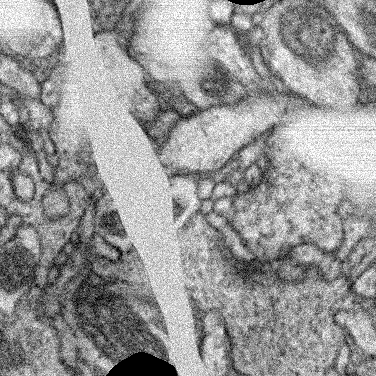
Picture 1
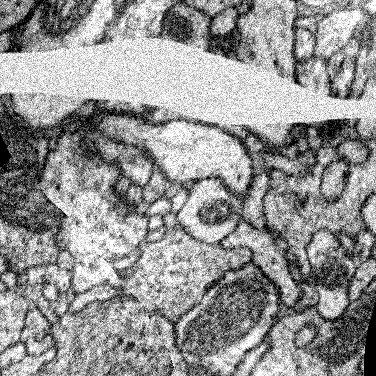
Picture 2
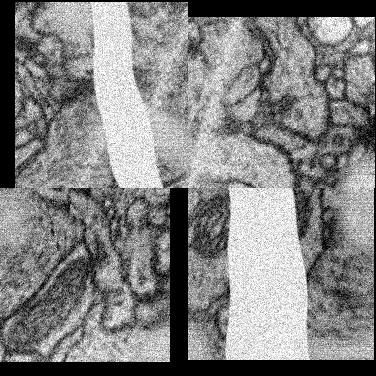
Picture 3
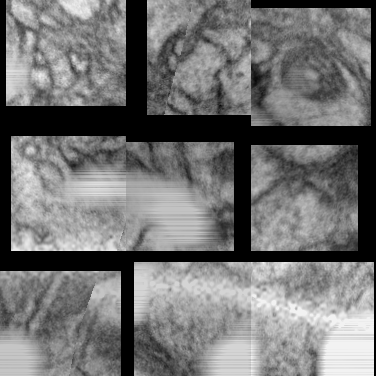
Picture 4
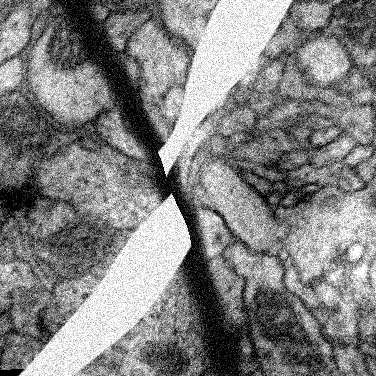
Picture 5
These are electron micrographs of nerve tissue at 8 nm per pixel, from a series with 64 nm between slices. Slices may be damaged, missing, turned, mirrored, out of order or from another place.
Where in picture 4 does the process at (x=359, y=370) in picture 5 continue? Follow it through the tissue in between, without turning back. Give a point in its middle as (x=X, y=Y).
(x=15, y=329)

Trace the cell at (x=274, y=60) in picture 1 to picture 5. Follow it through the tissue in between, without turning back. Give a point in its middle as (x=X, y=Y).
(x=68, y=96)

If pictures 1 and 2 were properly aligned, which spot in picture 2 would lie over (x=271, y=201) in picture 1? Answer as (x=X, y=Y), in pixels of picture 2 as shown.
(x=110, y=223)

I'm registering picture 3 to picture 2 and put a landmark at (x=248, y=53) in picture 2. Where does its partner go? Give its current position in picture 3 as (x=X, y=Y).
(x=275, y=108)

